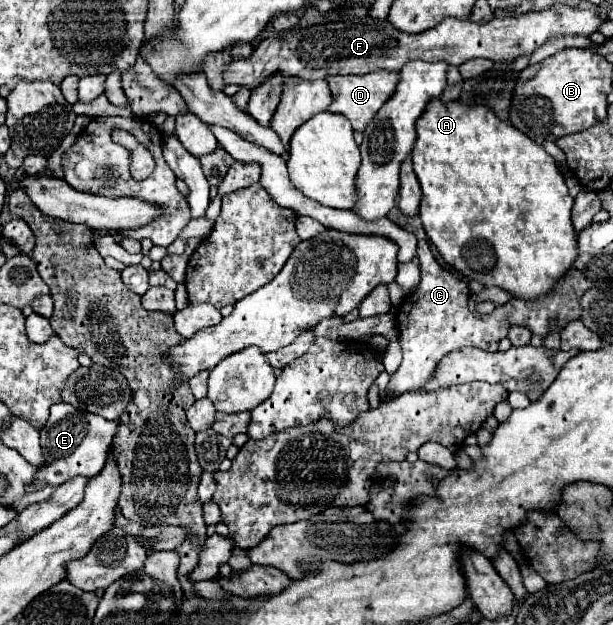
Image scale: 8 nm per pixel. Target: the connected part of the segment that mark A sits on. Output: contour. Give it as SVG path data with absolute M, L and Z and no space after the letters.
M433 99L423 117L417 119L415 129L417 141L411 159L423 189L419 217L441 257L459 273L477 279L485 287L503 287L519 299L547 295L577 257L575 229L571 225L573 199L555 159L543 145L525 137L509 121L501 121L487 105L461 105L461 101L443 103L441 99Z

